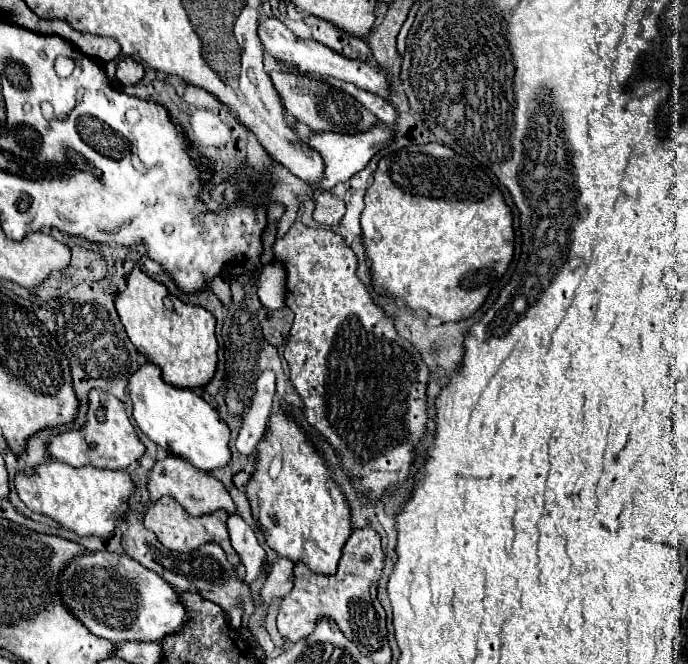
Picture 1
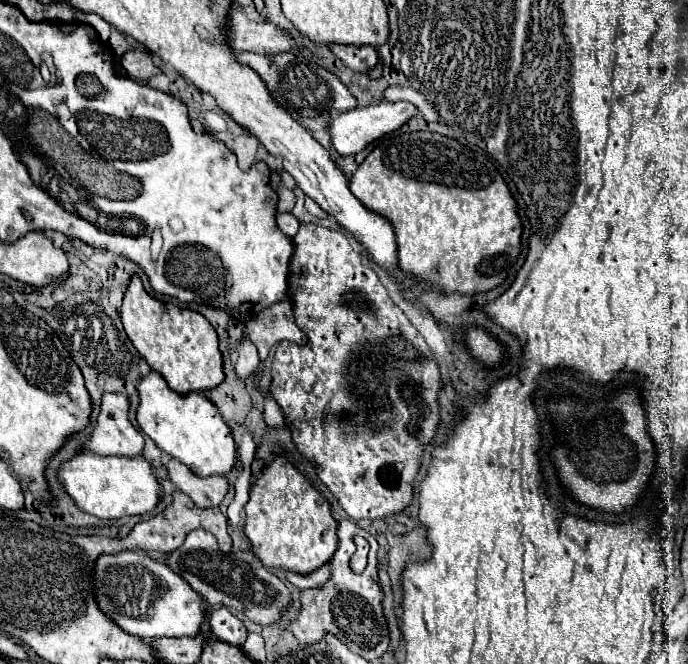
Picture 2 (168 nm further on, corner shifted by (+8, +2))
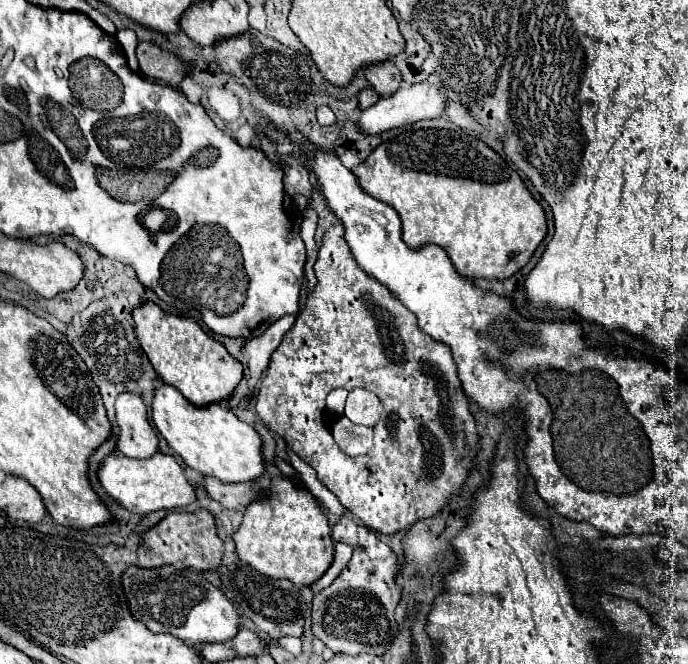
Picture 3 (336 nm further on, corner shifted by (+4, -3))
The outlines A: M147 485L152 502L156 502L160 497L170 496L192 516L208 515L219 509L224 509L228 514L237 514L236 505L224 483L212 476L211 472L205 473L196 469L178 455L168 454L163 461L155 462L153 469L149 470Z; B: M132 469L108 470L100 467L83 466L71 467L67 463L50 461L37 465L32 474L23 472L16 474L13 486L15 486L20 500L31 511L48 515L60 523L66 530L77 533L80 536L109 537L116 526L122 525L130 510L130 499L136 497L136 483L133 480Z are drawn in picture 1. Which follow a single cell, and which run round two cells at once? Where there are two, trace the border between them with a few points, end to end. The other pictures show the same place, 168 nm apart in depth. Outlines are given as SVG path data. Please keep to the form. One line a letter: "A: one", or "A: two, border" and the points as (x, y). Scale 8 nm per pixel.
A: one
B: one

